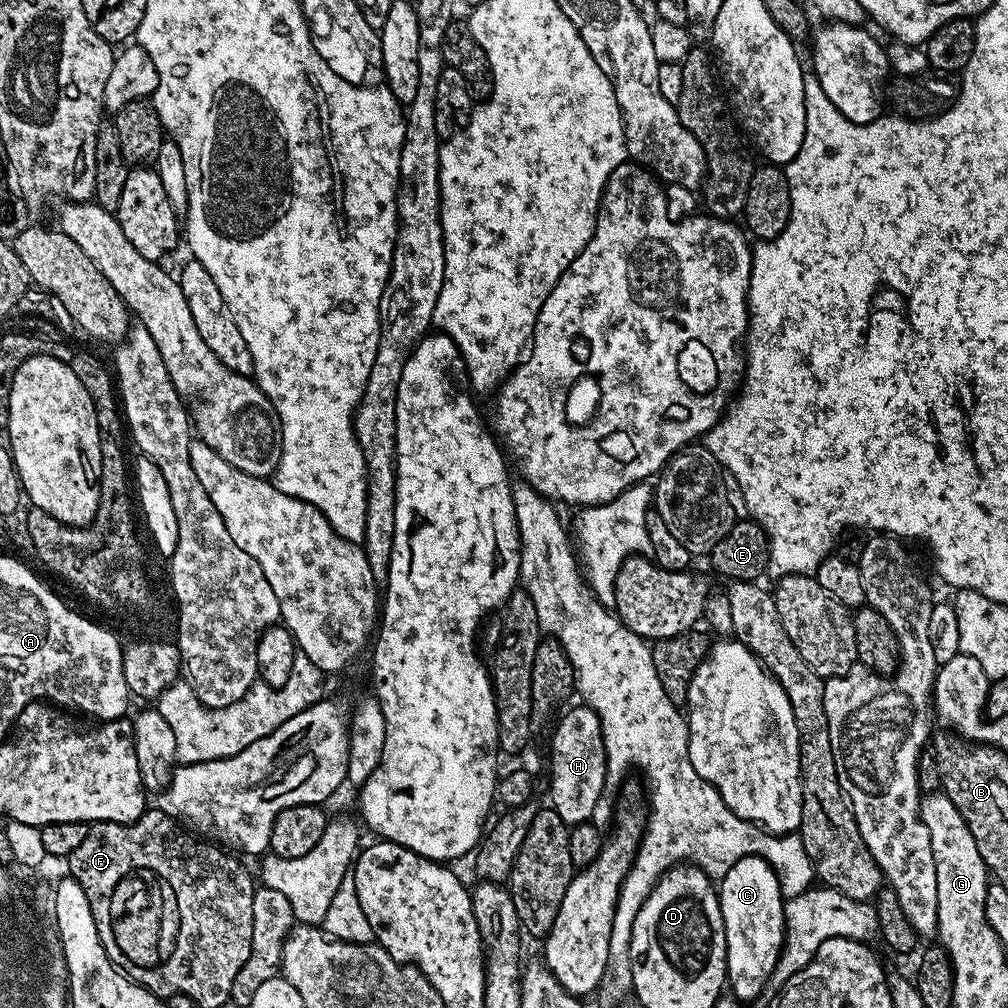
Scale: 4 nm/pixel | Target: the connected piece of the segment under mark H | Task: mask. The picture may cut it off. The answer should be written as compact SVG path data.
M579 706L572 708L564 717L561 715L555 721L552 732L552 781L549 782L548 788L552 791L552 800L550 806L570 826L586 823L591 821L596 815L596 807L600 804L600 795L603 794L604 788L608 784L608 759L604 749L604 739L602 738L602 726L598 714L593 708Z

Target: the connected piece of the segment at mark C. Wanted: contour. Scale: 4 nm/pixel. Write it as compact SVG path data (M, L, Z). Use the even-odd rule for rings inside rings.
M747 856L718 880L720 909L726 934L726 958L730 992L741 1002L763 993L764 985L772 977L776 963L784 949L784 905L786 898L780 889L774 870L762 858Z

